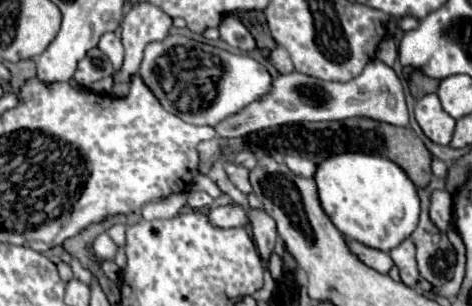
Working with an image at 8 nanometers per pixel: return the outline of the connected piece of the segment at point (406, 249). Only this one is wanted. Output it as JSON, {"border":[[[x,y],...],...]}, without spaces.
{"border":[[[405,240],[401,246],[397,246],[393,252],[391,252],[391,258],[393,262],[399,266],[401,260],[403,262],[415,262],[415,248],[413,248],[413,240]]]}

